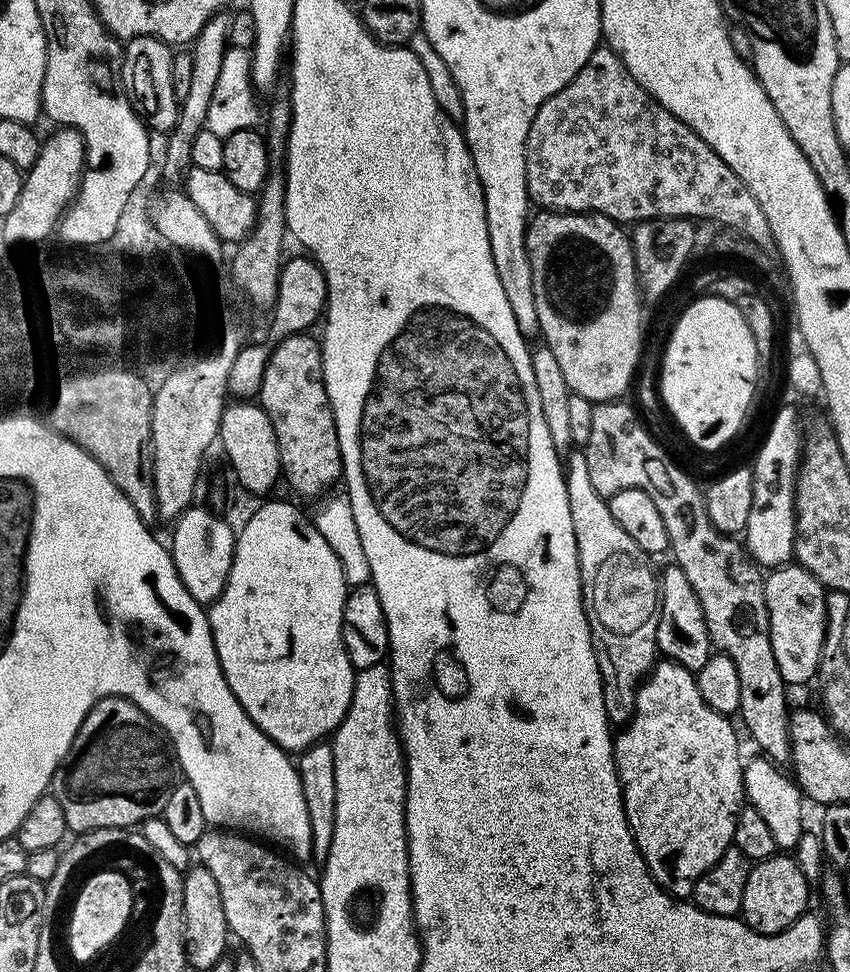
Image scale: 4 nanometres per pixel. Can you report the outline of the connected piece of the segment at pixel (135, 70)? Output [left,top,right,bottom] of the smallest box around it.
[121,36,180,133]

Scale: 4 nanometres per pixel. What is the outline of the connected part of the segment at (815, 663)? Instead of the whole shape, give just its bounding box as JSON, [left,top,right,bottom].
[764,562,828,685]

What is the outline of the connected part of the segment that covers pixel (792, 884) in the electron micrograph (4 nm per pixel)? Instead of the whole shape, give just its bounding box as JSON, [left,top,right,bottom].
[740,854,810,936]

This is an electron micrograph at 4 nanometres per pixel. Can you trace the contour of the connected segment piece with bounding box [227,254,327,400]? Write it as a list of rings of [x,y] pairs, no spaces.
[[[299,254],[281,265],[279,286],[276,288],[276,303],[273,305],[272,322],[266,332],[266,341],[262,331],[256,331],[252,342],[243,345],[234,365],[230,368],[227,378],[228,391],[235,399],[251,399],[261,388],[262,374],[265,364],[269,360],[270,352],[286,337],[305,333],[315,321],[323,315],[327,303],[327,288],[325,286],[324,272],[317,266],[311,257]]]

